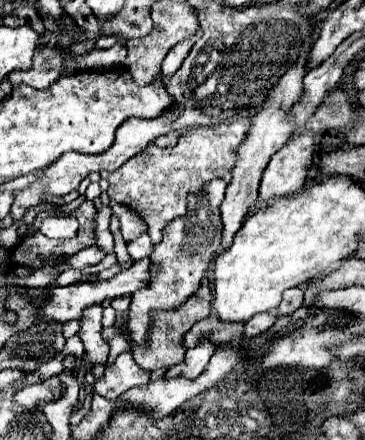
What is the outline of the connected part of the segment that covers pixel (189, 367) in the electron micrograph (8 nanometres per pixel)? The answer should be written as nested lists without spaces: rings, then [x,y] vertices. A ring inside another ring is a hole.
[[[200,336],[198,346],[192,348],[192,350],[186,350],[184,362],[172,366],[172,368],[166,372],[166,378],[174,378],[174,376],[198,378],[198,376],[204,372],[204,368],[206,368],[206,364],[208,364],[210,356],[214,354],[214,350],[216,350],[216,348],[212,346],[212,342],[210,342],[208,338],[204,338],[204,336]]]

